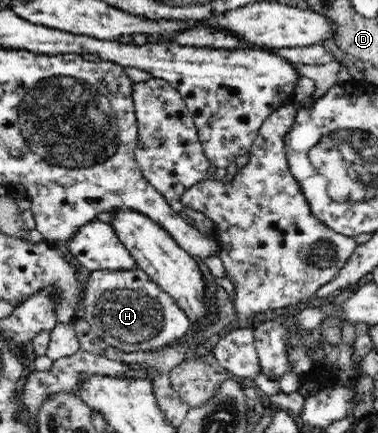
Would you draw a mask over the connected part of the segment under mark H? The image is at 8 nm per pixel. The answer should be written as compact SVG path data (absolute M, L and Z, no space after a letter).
M142 269L90 273L83 295L83 316L105 343L127 353L161 350L191 333L189 316Z

